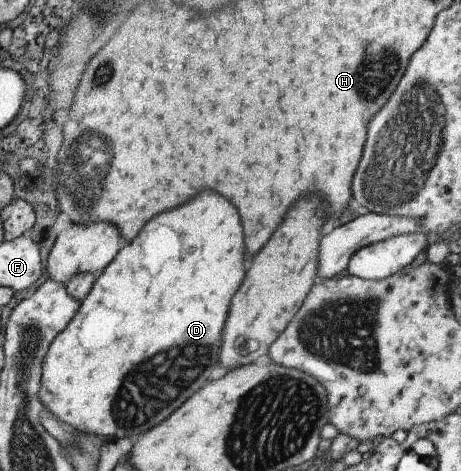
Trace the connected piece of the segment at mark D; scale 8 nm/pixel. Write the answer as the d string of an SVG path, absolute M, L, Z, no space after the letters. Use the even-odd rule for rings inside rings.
M202 190L186 204L148 220L140 234L96 274L76 314L50 342L40 366L38 400L73 432L94 432L105 441L146 433L205 386L212 370L216 370L228 304L242 276L244 244L240 220L234 206L220 194Z

